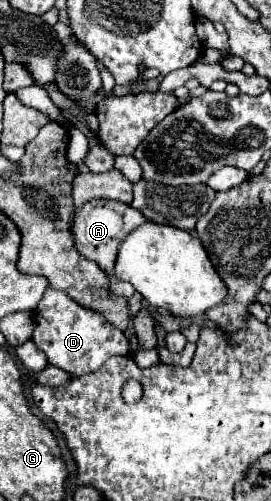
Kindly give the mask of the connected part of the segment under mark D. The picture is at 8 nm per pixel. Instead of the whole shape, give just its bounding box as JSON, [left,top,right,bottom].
[32,289,130,377]

